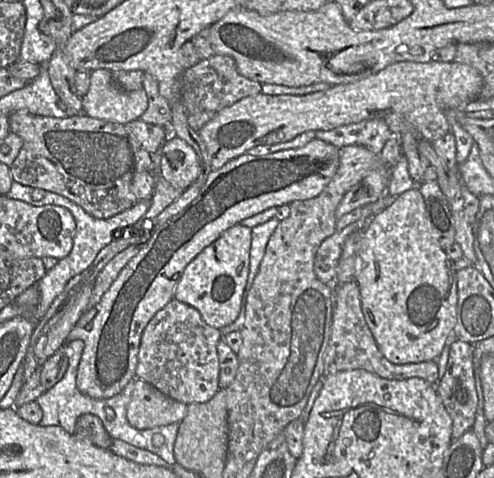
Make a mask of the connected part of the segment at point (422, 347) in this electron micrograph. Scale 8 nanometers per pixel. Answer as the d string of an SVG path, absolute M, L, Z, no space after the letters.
M418 187L398 195L393 202L384 210L376 214L367 221L367 226L360 244L360 250L356 260L355 282L360 291L361 308L365 321L376 341L376 344L385 356L393 364L420 363L423 361L435 361L442 353L446 345L446 340L456 324L456 306L457 306L457 279L454 261L451 260L445 251L437 245L433 237L432 227L426 213L426 203Z

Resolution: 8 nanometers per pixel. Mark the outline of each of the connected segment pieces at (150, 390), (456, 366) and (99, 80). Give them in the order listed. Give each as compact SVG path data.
M135 379L134 389L127 406L128 423L139 430L180 423L188 405L163 394L142 379Z
M459 339L449 346L449 355L446 371L443 377L435 385L446 411L452 420L451 439L460 438L466 431L473 427L478 397L475 387L473 370L473 345Z
M98 69L90 73L90 86L88 92L82 96L83 111L80 114L127 124L139 119L148 108L148 97L143 88L134 91L121 89L113 80L112 71L108 69Z

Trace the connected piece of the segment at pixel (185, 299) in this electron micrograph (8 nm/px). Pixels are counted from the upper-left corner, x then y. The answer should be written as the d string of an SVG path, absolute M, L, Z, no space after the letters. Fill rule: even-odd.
M241 224L227 229L185 267L176 285L173 299L198 310L204 322L211 327L221 330L240 314L249 274L251 229Z

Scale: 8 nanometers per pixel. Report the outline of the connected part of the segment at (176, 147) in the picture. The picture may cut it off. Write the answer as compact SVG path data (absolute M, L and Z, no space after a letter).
M177 136L164 142L158 151L162 177L177 189L186 189L200 173L200 163L194 149Z

